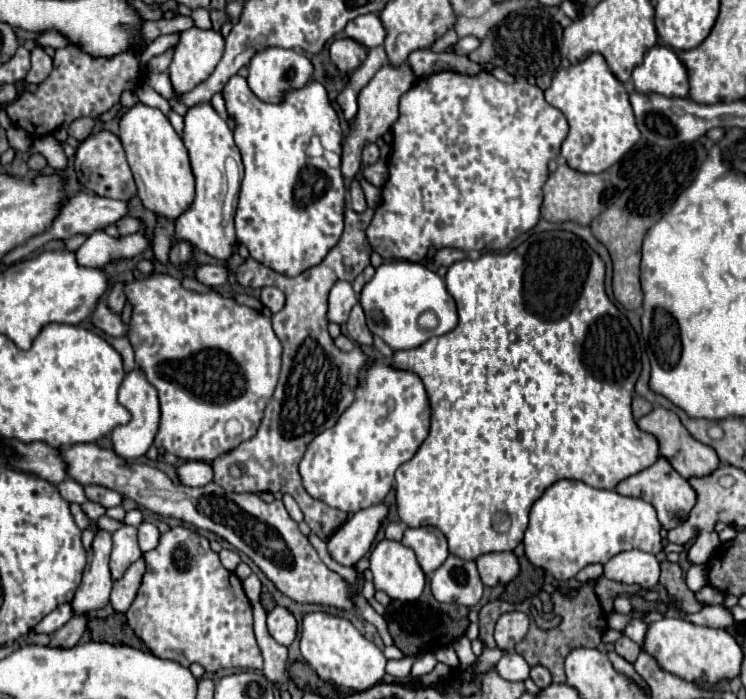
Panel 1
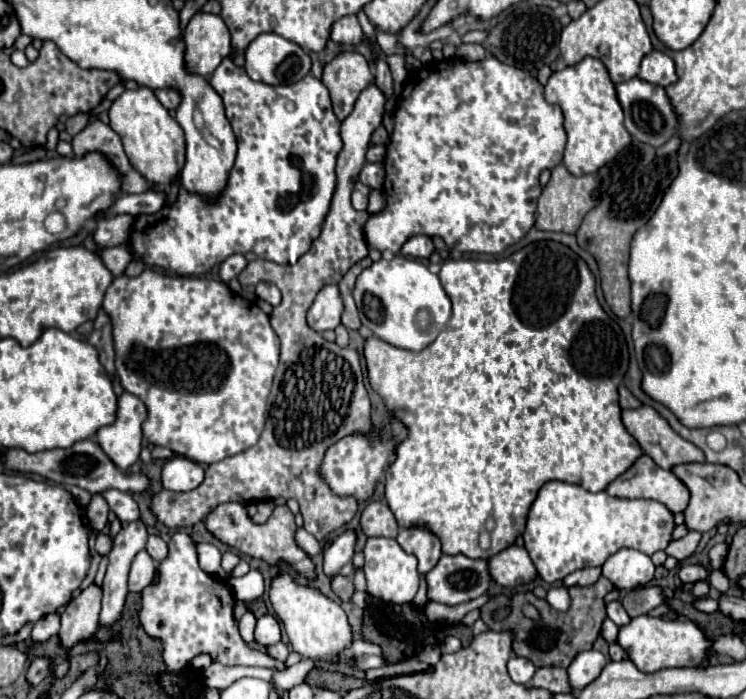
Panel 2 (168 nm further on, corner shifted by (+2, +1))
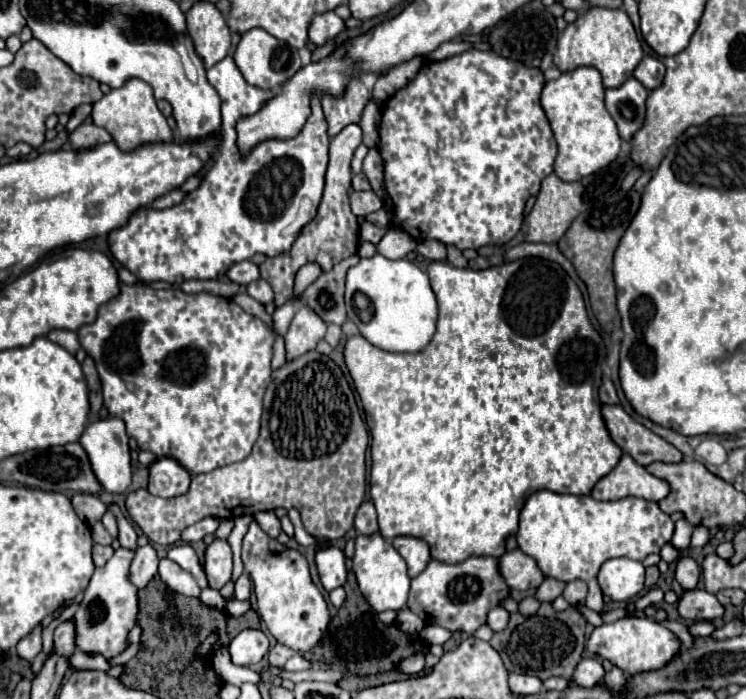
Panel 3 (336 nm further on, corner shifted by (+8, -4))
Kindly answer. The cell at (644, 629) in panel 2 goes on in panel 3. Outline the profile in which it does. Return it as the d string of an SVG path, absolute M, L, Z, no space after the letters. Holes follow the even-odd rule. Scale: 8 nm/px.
M626 617L608 625L600 625L592 631L588 643L590 653L608 659L612 665L620 667L624 673L642 673L648 669L660 669L660 665L668 663L680 651L680 639L668 631L664 625L646 619L646 617Z

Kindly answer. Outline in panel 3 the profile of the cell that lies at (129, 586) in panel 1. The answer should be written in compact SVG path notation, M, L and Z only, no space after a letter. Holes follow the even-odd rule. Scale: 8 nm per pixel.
M148 543L140 547L134 555L132 567L130 567L130 579L136 587L146 587L148 581L158 573L158 555L156 549Z

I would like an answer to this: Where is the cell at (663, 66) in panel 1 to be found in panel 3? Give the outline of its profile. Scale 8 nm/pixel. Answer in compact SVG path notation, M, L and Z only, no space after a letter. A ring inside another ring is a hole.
M646 55L646 57L640 61L640 65L636 67L634 77L636 77L648 91L652 91L652 89L656 89L656 87L660 85L660 81L662 81L662 77L664 77L664 71L666 71L666 67L664 67L664 63L662 63L658 57Z

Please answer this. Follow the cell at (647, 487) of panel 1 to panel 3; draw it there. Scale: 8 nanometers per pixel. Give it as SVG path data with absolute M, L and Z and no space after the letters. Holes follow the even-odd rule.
M624 453L618 465L594 485L590 495L598 501L616 501L628 495L646 501L660 501L668 495L668 483L650 475L642 465L636 465L636 461Z

